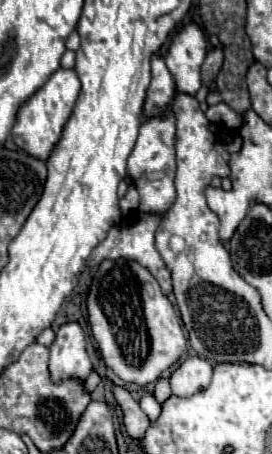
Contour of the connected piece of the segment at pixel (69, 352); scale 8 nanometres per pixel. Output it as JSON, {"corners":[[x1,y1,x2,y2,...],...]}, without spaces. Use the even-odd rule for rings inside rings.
{"corners":[[66,322,58,328,50,346,50,374,54,380,88,378,92,360,86,350,86,336,80,322]]}

